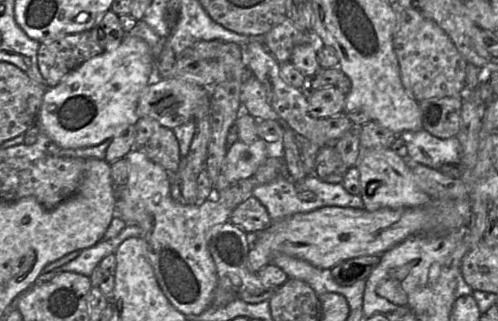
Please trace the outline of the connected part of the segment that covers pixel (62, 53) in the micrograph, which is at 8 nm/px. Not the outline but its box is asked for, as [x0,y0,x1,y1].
[38,30,104,88]

